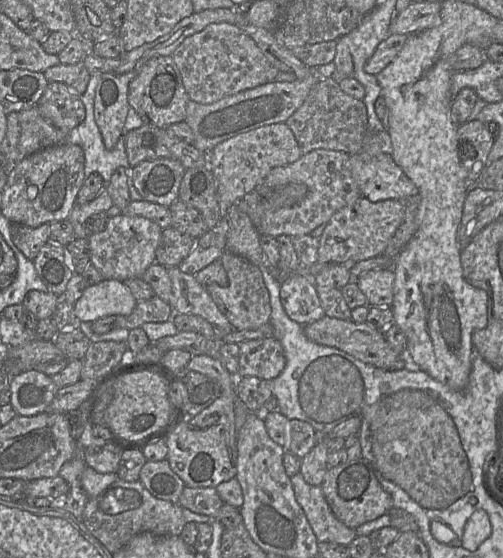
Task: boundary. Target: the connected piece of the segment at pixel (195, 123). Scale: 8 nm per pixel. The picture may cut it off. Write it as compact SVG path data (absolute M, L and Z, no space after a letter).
M314 70L303 80L269 82L226 96L211 104L190 100L186 108L185 122L193 133L192 144L209 154L220 142L261 126L285 122L304 102L314 85L321 79Z

